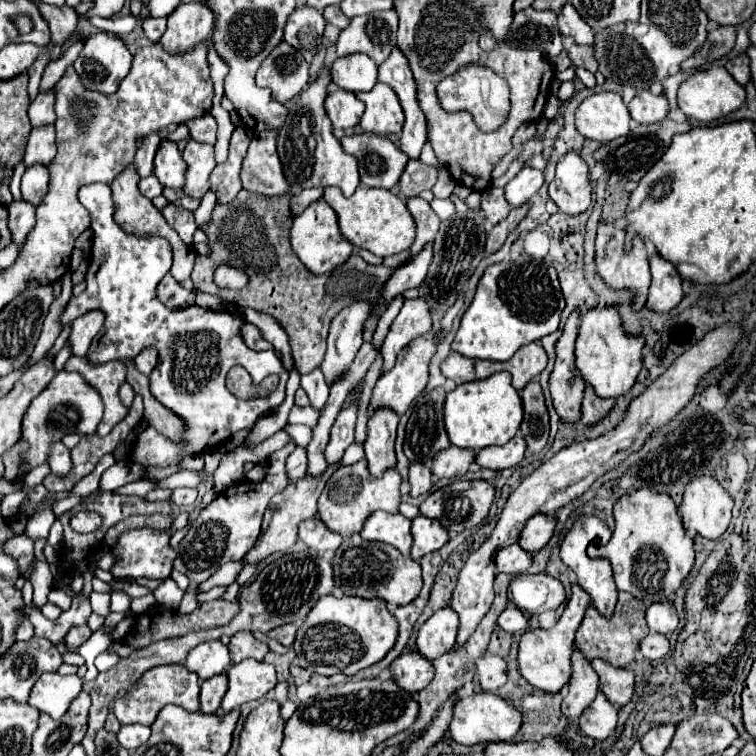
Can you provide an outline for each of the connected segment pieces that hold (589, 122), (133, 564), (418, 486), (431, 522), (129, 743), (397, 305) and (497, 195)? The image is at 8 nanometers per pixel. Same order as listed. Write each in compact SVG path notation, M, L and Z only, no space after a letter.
M595 93L575 111L577 131L595 141L611 141L629 133L629 109L619 93Z
M153 527L125 531L117 539L117 543L111 547L111 553L117 559L117 563L111 567L113 577L115 579L139 579L139 577L165 579L165 577L169 577L171 569L173 569L173 561L177 557L177 551L171 549L169 539L171 539L171 533L161 531L161 529L153 529Z
M411 463L409 465L409 485L411 485L411 491L409 491L411 497L419 497L419 495L429 493L429 489L433 485L431 469L425 467L423 463Z
M417 515L413 519L411 533L413 533L411 557L415 561L419 561L427 553L441 549L449 539L449 535L447 535L445 527L441 527L441 523L437 523L435 519L425 519L423 515Z
M123 725L117 733L117 741L125 747L125 749L133 749L139 747L141 743L145 743L145 739L149 739L151 735L151 727L145 725Z
M398 295L391 302L387 310L381 316L372 339L373 346L378 351L380 351L380 348L389 331L389 328L393 320L398 315L401 307L403 306L404 301L405 301L404 297L402 295Z
M495 187L485 189L483 199L481 199L481 209L483 209L487 221L491 221L493 225L503 221L509 215L509 203L505 203L503 189L495 189Z

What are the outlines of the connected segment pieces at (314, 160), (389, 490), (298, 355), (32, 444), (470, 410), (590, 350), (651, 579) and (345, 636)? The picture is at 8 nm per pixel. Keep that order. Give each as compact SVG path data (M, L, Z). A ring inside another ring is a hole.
M327 69L319 73L319 79L313 81L301 95L293 97L287 107L289 115L277 135L277 151L283 163L283 173L287 183L297 189L307 187L339 187L345 197L351 197L359 187L359 173L357 173L357 159L347 155L339 141L333 135L331 121L323 109L323 101L327 97L327 85L331 75Z
M365 459L353 463L353 465L345 465L339 467L331 477L329 483L325 485L321 497L319 497L319 519L335 533L339 535L353 535L359 533L365 519L381 509L387 513L397 513L399 511L399 503L401 503L401 493L399 493L399 485L401 485L401 477L395 469L387 469L383 473L383 477L371 477Z
M241 189L231 203L217 203L211 219L203 225L209 255L197 255L191 279L197 291L273 315L287 331L295 369L303 375L321 365L327 351L327 331L333 315L357 299L367 299L377 305L393 269L387 269L385 265L369 265L357 255L357 251L353 251L347 263L331 273L313 275L307 271L307 267L301 265L297 255L289 249L289 229L293 223L289 199L291 193L269 197ZM219 265L243 267L249 283L241 291L219 289L213 281L213 273Z
M59 371L53 381L31 401L25 417L23 417L23 435L29 443L29 451L25 453L25 465L23 469L37 467L47 461L47 455L51 451L51 443L59 441L63 435L71 431L79 431L83 435L91 435L97 429L97 423L103 415L103 403L97 393L97 389L77 373ZM93 429L93 431L91 431Z
M495 373L483 381L471 381L457 385L445 397L443 421L449 443L455 447L479 451L489 445L505 445L519 429L523 419L521 397L513 389L509 373ZM469 445L469 447L467 447Z
M593 307L581 317L575 345L577 369L581 371L585 383L589 383L597 391L597 395L619 397L633 387L641 371L643 345L645 339L641 335L629 335L623 329L619 311L615 307Z
M641 487L621 495L613 505L615 529L607 545L594 544L587 548L589 557L607 557L613 567L617 589L631 593L645 605L673 597L677 587L689 575L695 551L693 541L685 535L677 505L669 495Z
M321 597L309 611L305 623L297 629L295 653L297 663L319 675L343 673L353 677L357 671L381 661L397 639L397 621L387 611L383 599L361 599L361 597Z

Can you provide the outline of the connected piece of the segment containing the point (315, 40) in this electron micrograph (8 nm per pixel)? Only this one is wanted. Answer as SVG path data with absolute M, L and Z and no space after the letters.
M307 5L297 7L285 25L285 35L283 39L297 47L299 51L303 49L315 49L321 43L321 35L325 29L325 19L317 9L311 9Z

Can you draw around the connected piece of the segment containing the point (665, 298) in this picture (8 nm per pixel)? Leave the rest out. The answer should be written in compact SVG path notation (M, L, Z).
M651 253L651 287L647 307L657 313L667 313L679 305L683 297L683 279L673 263L667 263L659 253Z

